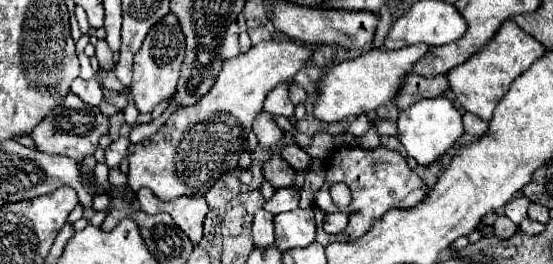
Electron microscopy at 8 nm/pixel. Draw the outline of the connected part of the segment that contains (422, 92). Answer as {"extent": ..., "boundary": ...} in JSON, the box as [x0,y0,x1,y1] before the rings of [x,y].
{"extent":[395,74,449,111],"boundary":[[[409,74],[403,81],[403,89],[397,95],[395,105],[403,111],[407,107],[411,107],[413,103],[421,101],[421,99],[433,99],[433,97],[443,97],[445,91],[449,91],[449,83],[445,75],[437,75],[437,77],[419,77],[419,75]]]}

